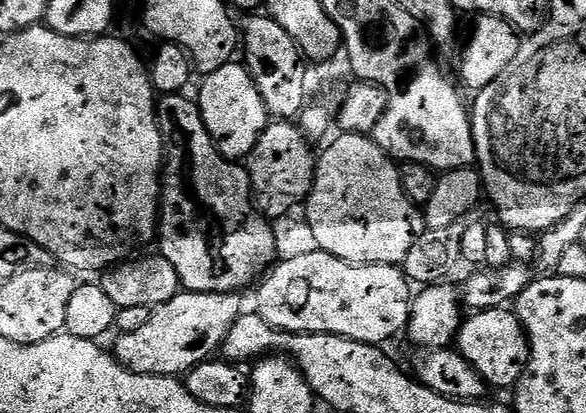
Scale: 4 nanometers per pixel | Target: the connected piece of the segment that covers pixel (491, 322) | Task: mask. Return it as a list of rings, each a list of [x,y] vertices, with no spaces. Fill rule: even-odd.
[[[511,307],[485,308],[471,313],[472,317],[461,323],[456,334],[455,347],[482,374],[482,378],[493,389],[515,389],[526,370],[528,360],[532,356],[532,347],[528,345],[528,332],[516,317]]]

